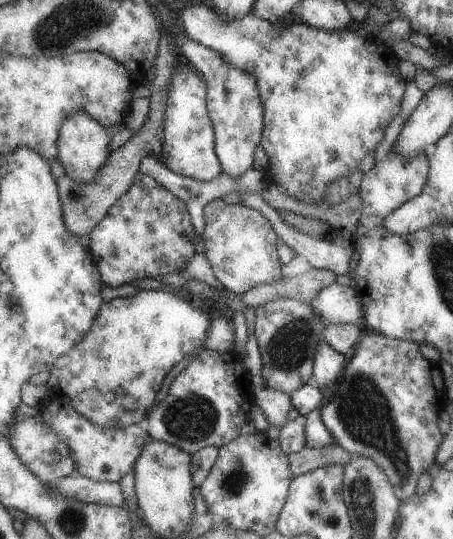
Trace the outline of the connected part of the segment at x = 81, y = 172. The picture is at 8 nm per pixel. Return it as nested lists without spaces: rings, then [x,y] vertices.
[[[78,110],[70,117],[66,117],[64,124],[60,127],[56,160],[64,166],[65,173],[70,178],[89,183],[108,160],[112,152],[110,142],[112,142],[112,137],[107,128],[90,118],[84,111]]]

